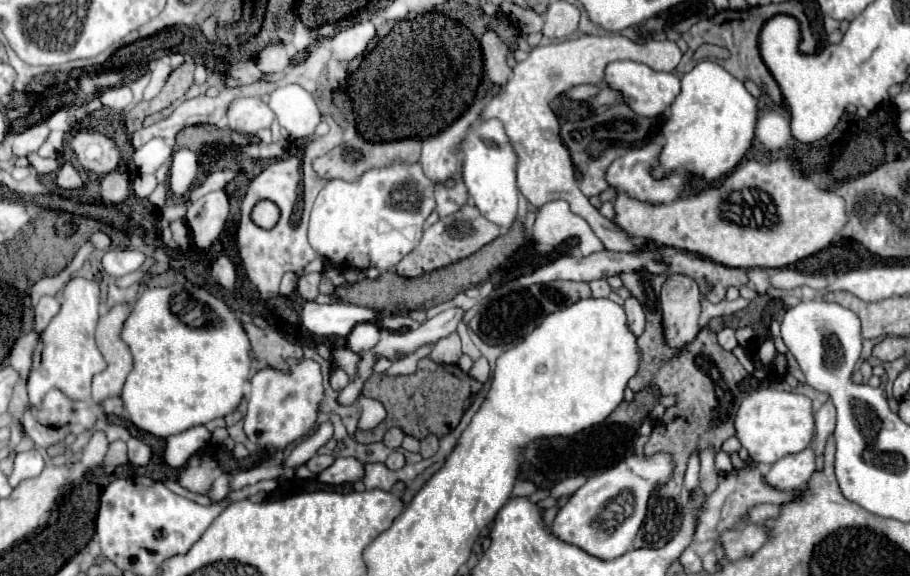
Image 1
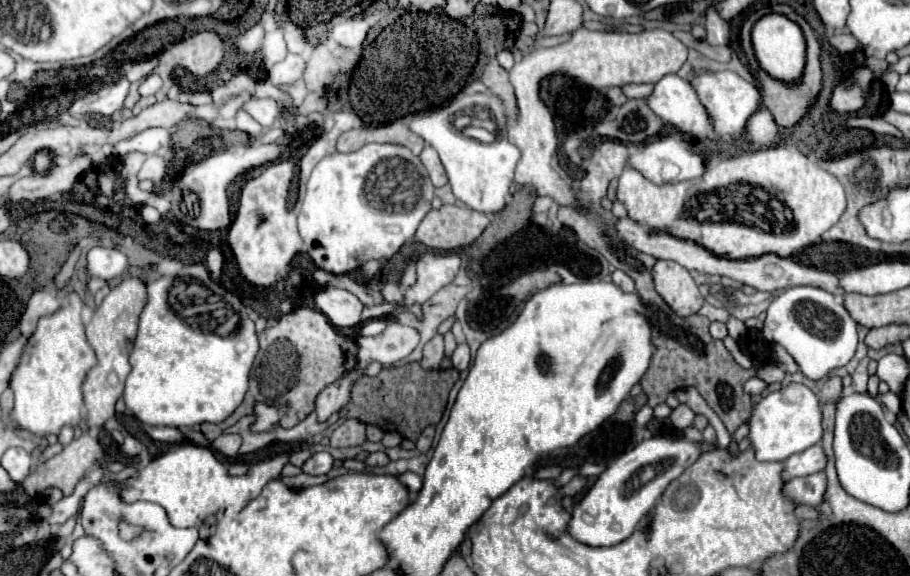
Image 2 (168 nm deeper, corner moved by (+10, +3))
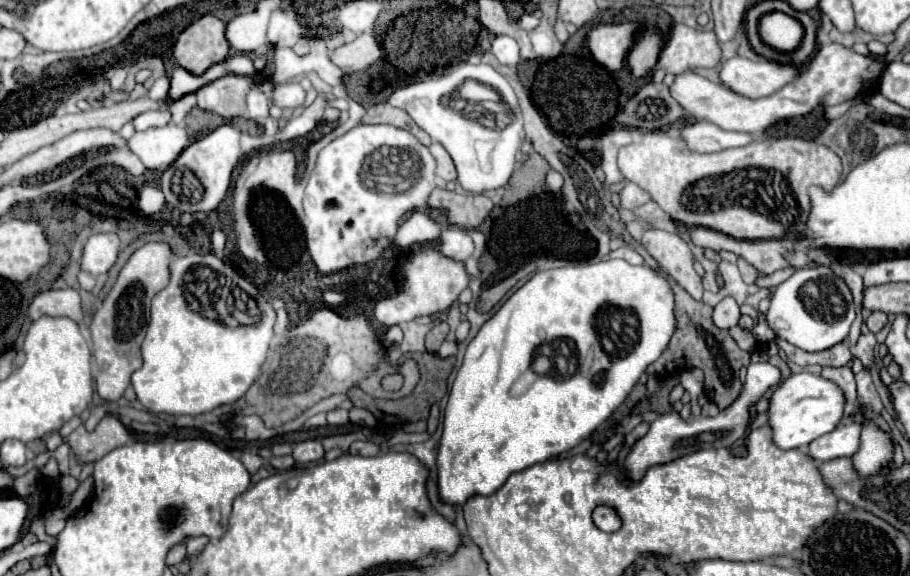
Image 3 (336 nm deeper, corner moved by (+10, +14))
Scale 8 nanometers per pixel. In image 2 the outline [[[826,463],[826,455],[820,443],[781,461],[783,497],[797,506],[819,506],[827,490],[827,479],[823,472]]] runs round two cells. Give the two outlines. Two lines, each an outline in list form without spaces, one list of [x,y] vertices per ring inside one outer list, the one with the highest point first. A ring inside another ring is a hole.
[[[821,444],[812,445],[807,450],[781,461],[783,466],[781,478],[783,482],[786,482],[795,477],[805,477],[812,475],[812,473],[819,473],[819,471],[824,471],[826,463],[826,455]]]
[[[823,471],[805,477],[795,477],[783,482],[781,493],[787,501],[799,505],[816,508],[823,502],[827,490],[827,479]]]

